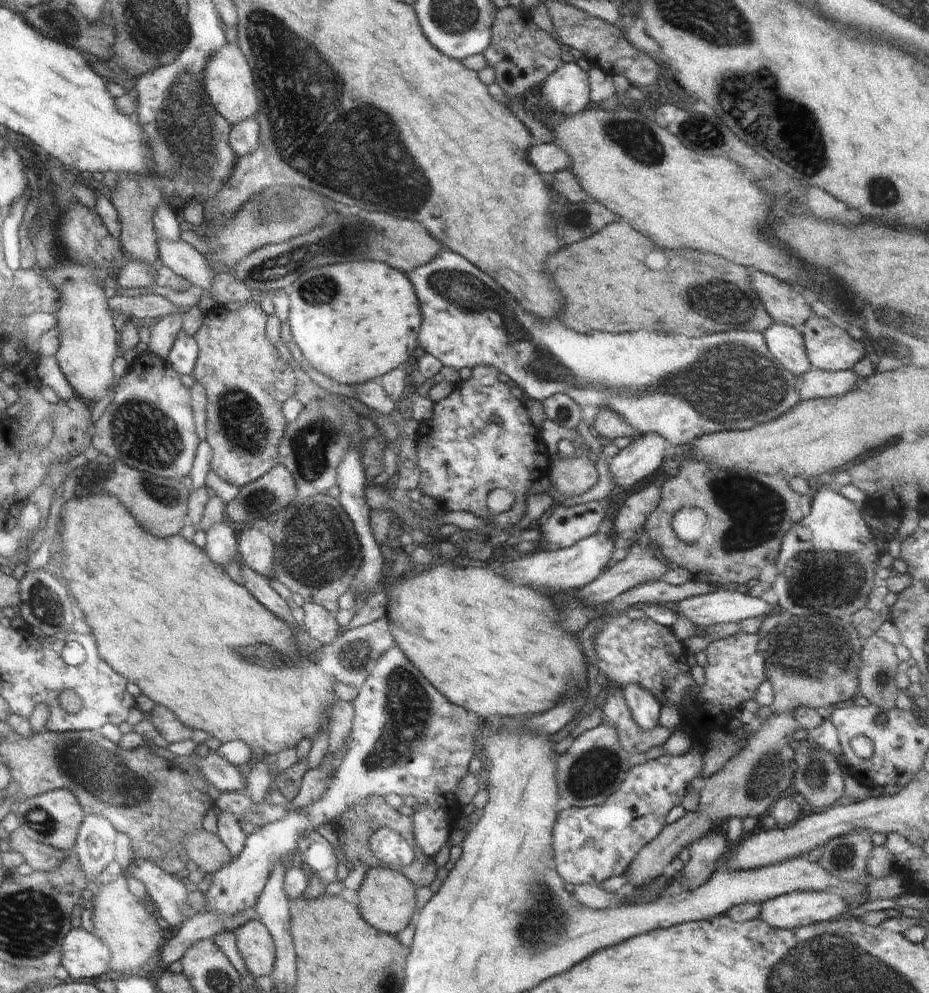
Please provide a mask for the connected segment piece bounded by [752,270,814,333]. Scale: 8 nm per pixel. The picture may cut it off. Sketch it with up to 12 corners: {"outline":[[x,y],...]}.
{"outline":[[758,270],[752,284],[774,323],[802,333],[814,312],[800,292]]}

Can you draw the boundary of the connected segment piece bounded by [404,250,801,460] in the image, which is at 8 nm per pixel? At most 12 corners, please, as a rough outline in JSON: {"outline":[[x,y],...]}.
{"outline":[[456,252],[404,272],[418,342],[526,397],[694,442],[801,401],[763,332],[536,324]]}

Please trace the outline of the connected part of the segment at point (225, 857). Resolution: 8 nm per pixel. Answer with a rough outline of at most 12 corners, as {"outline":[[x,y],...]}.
{"outline":[[201,826],[186,848],[194,868],[213,875],[234,860],[220,836]]}

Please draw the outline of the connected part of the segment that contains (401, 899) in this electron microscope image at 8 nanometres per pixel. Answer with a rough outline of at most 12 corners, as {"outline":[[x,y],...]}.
{"outline":[[388,867],[367,868],[357,908],[397,935],[414,921],[416,886]]}

